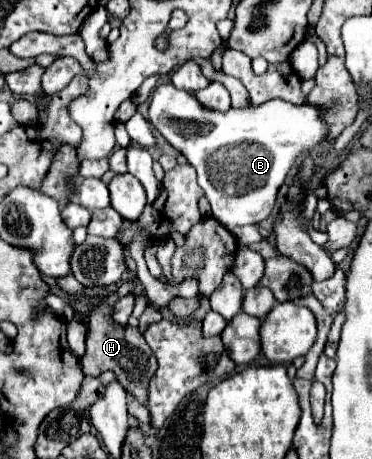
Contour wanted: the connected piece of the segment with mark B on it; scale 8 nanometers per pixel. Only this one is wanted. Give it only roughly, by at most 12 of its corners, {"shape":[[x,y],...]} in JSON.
{"shape":[[171,82],[149,120],[227,230],[263,222],[329,136],[317,106],[211,114]]}

